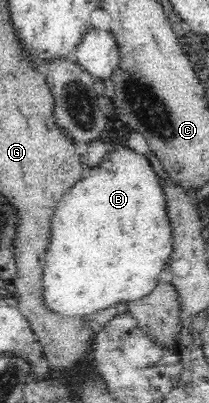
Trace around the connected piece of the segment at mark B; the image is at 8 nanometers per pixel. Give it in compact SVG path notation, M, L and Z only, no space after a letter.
M115 143L109 146L106 156L95 165L91 166L87 177L81 177L75 185L68 189L63 195L59 205L55 208L55 213L51 217L51 239L46 254L46 266L43 274L43 298L47 302L49 308L59 312L59 314L85 316L99 312L115 303L126 303L127 300L136 300L141 296L150 292L159 281L159 274L166 269L168 258L172 253L172 235L173 229L168 217L166 203L166 194L163 182L160 176L155 172L155 167L151 163L151 159L143 153L137 153L135 149L123 145L123 143Z

